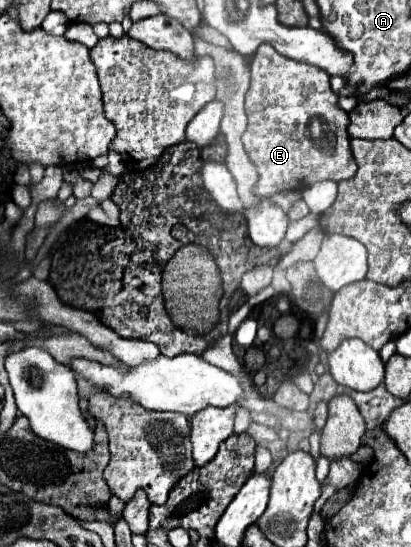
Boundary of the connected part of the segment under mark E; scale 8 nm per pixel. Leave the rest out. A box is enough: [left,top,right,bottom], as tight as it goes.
[242,44,356,198]

